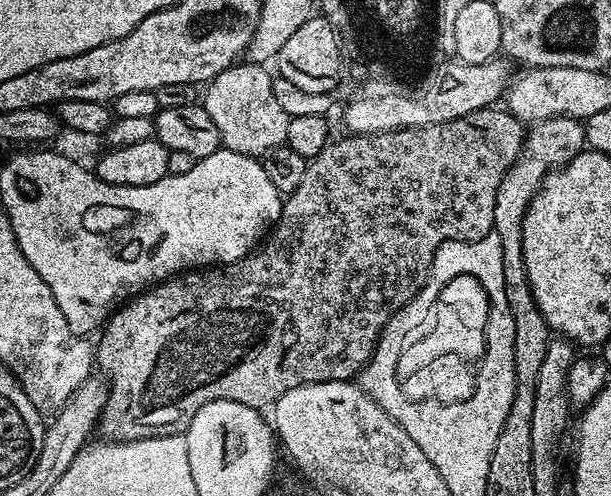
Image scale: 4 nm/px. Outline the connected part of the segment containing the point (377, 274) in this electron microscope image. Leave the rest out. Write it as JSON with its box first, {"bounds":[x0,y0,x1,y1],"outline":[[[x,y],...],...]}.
{"bounds":[97,108,525,443],"outline":[[[488,108],[469,112],[469,116],[461,116],[445,124],[414,126],[380,134],[351,134],[346,137],[339,138],[336,142],[335,139],[328,141],[324,149],[308,161],[305,177],[293,193],[286,195],[279,221],[262,245],[236,262],[224,262],[210,268],[196,268],[176,274],[124,301],[107,319],[98,335],[99,346],[97,342],[97,366],[104,370],[102,373],[109,383],[105,408],[97,427],[99,434],[111,438],[112,443],[183,434],[189,428],[193,416],[197,416],[197,412],[201,412],[201,408],[213,400],[233,400],[263,412],[273,407],[285,392],[298,385],[319,381],[352,381],[371,361],[375,345],[379,343],[381,332],[389,320],[398,310],[405,308],[405,304],[409,304],[409,300],[413,300],[427,283],[437,248],[446,242],[481,240],[494,231],[493,204],[497,200],[497,188],[501,188],[505,172],[523,152],[525,126],[506,108]]]}

